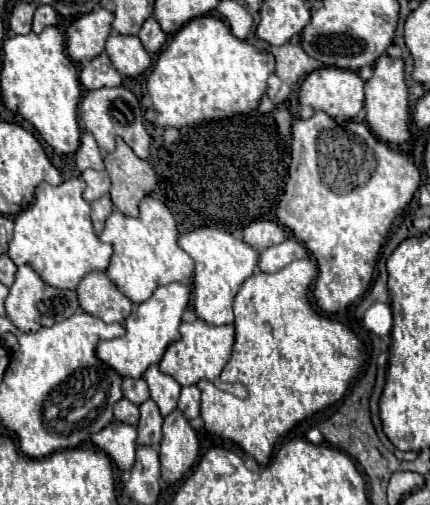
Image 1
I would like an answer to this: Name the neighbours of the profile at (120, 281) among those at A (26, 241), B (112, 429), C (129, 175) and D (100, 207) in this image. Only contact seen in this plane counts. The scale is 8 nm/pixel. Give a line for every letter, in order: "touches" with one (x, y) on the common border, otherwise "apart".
A: touches (111, 252)
B: apart
C: touches (138, 208)
D: touches (104, 222)

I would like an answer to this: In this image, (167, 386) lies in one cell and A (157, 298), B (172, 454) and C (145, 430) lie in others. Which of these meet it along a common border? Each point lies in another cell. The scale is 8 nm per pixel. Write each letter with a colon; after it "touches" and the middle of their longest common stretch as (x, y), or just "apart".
A: touches (148, 367)
B: touches (169, 412)
C: touches (156, 406)

